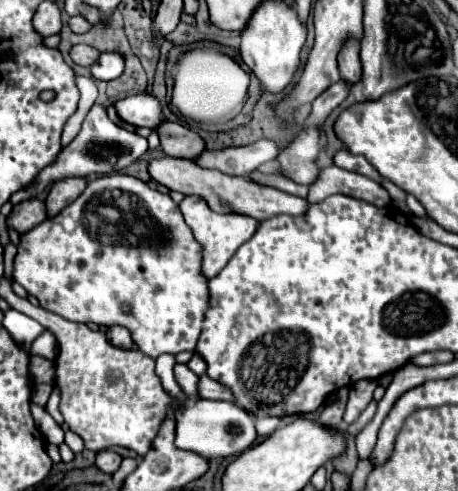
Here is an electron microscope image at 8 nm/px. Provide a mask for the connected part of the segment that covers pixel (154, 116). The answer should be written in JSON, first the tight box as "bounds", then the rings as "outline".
{"bounds":[116,93,164,129],"outline":[[[150,93],[128,95],[126,99],[116,101],[116,111],[126,123],[136,125],[136,127],[156,129],[156,125],[164,121],[160,101]]]}

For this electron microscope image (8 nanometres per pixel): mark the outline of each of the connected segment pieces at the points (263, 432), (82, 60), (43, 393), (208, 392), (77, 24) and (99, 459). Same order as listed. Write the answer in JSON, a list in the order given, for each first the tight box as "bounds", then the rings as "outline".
[{"bounds":[256,417,282,437],"outline":[[[262,417],[262,419],[256,419],[256,431],[258,431],[260,437],[270,435],[280,425],[282,425],[282,419],[280,417]]]},{"bounds":[70,45,100,67],"outline":[[[74,45],[72,51],[70,51],[70,55],[72,55],[74,63],[78,63],[82,67],[90,67],[98,59],[100,51],[94,49],[94,47],[90,47],[90,45]]]},{"bounds":[32,383,52,407],"outline":[[[46,383],[36,385],[36,387],[34,387],[34,393],[32,393],[32,401],[44,407],[44,405],[46,405],[46,401],[48,401],[50,391],[52,391],[52,385],[46,385]]]},{"bounds":[198,375,234,401],"outline":[[[202,375],[200,383],[198,383],[198,393],[204,399],[220,399],[220,401],[234,401],[234,393],[230,393],[230,389],[226,389],[222,383]]]},{"bounds":[68,15,90,33],"outline":[[[76,15],[76,17],[70,17],[70,21],[68,21],[68,25],[70,25],[70,29],[74,31],[74,33],[86,33],[86,31],[90,31],[90,23],[82,17],[82,15]]]},{"bounds":[96,451,122,475],"outline":[[[100,451],[96,455],[96,467],[102,469],[104,473],[108,473],[108,475],[116,473],[120,463],[122,463],[122,457],[118,453],[114,453],[114,451]]]}]

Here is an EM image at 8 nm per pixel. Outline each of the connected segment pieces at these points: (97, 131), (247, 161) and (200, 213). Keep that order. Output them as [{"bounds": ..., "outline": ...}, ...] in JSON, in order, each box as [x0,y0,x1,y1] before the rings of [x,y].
[{"bounds":[10,103,148,205],"outline":[[[96,103],[90,109],[90,113],[86,115],[86,119],[82,123],[82,129],[74,137],[74,141],[66,149],[62,149],[60,155],[58,155],[58,159],[52,165],[48,165],[46,169],[42,169],[42,173],[26,189],[20,189],[18,193],[14,193],[10,197],[10,201],[12,201],[12,205],[16,205],[16,203],[22,203],[26,199],[32,199],[38,193],[42,193],[48,187],[48,183],[54,183],[58,179],[86,177],[90,173],[108,175],[108,173],[114,173],[114,171],[122,171],[130,163],[134,163],[140,155],[144,155],[146,151],[148,151],[148,141],[144,137],[140,137],[134,131],[126,131],[126,129],[118,127],[116,123],[112,123],[110,117],[108,117],[108,113],[106,113],[106,107],[100,105],[100,103]]]},{"bounds":[196,139,280,175],"outline":[[[260,139],[246,147],[232,147],[224,151],[204,151],[196,161],[200,167],[218,169],[226,175],[248,175],[262,163],[276,159],[280,147],[272,139]]]},{"bounds":[180,197,258,279],"outline":[[[186,197],[180,203],[180,211],[186,219],[186,223],[190,225],[196,241],[204,247],[204,261],[202,261],[202,273],[212,279],[216,277],[226,263],[232,259],[232,255],[238,251],[240,245],[244,245],[244,241],[248,241],[256,231],[258,231],[258,221],[254,221],[254,217],[246,217],[244,213],[214,213],[206,201],[202,201],[200,197]]]}]

